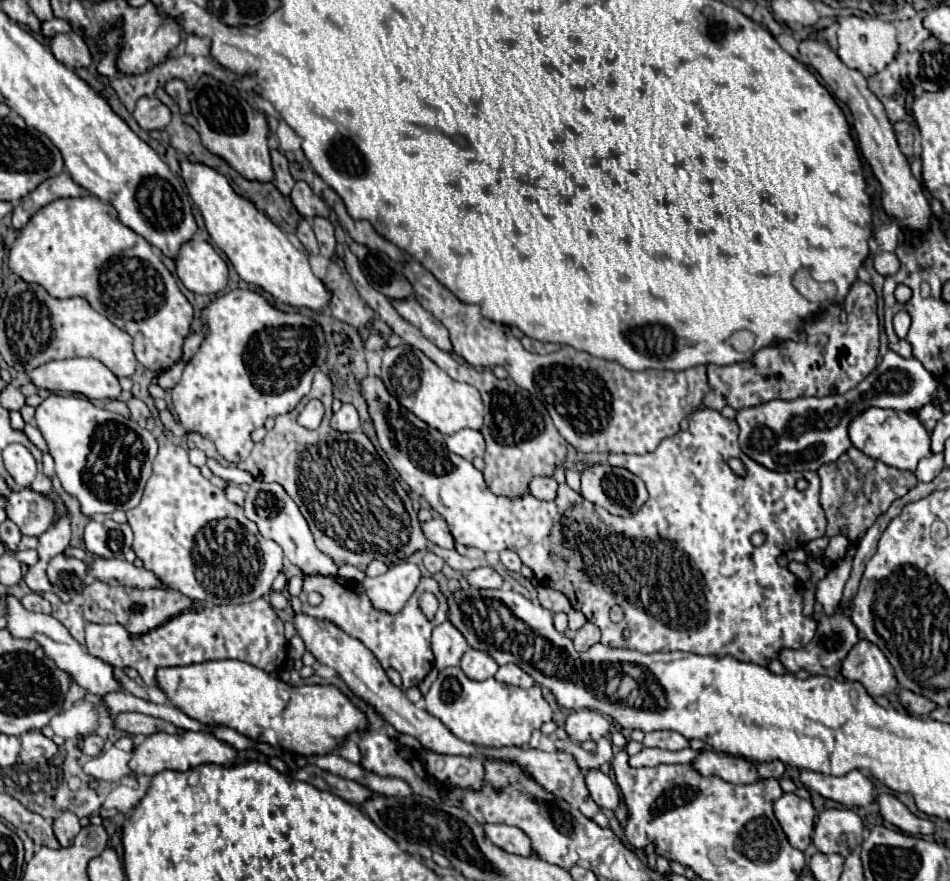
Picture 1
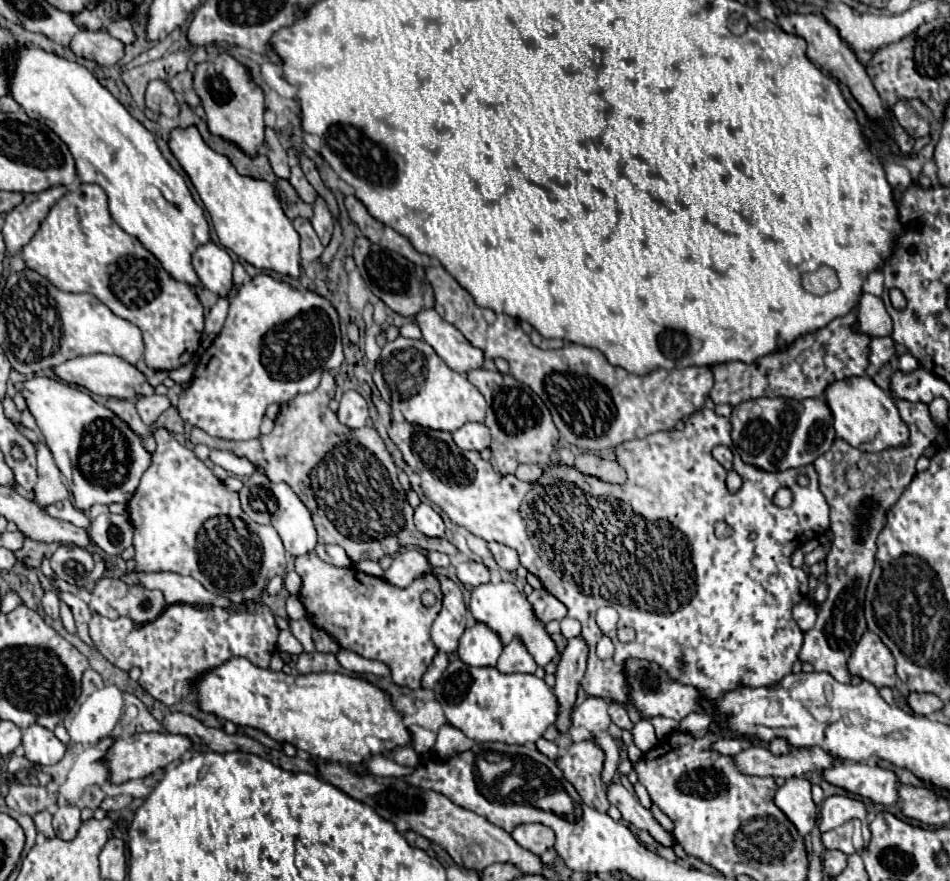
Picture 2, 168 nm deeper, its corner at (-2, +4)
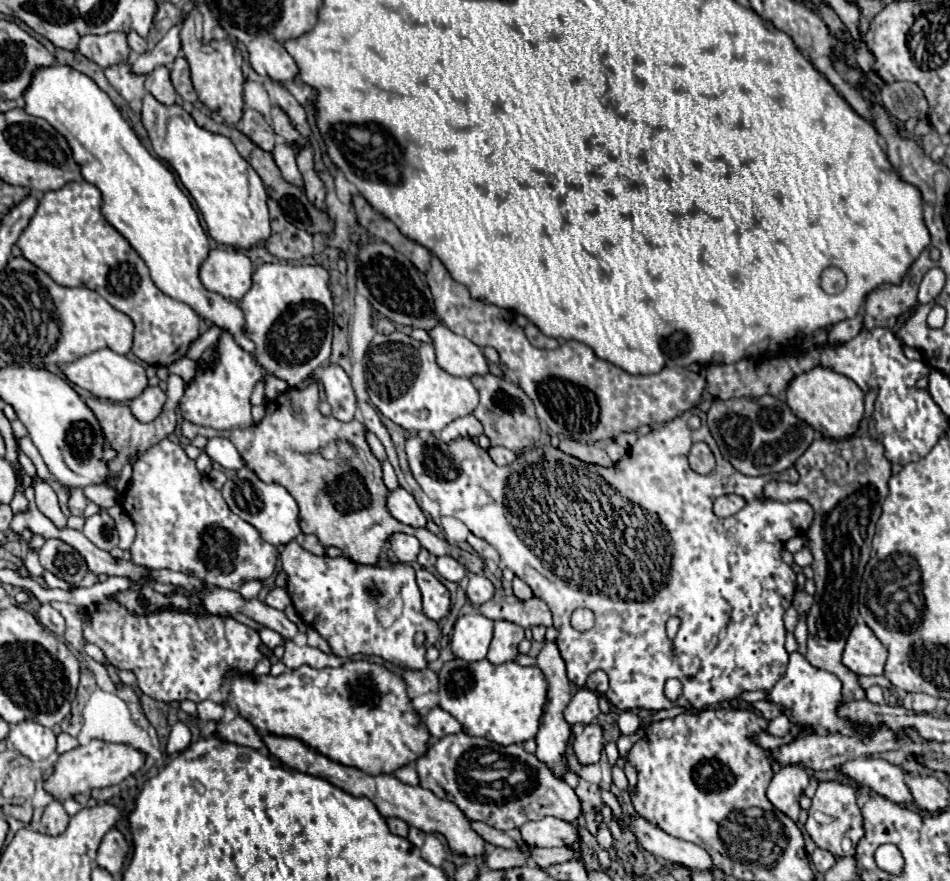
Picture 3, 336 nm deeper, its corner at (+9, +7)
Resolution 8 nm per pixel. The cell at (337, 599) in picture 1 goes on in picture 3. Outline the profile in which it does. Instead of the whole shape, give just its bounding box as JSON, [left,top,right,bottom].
[280,540,440,670]

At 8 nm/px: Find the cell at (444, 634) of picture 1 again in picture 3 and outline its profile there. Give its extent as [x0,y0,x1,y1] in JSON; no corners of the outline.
[416,570,450,620]

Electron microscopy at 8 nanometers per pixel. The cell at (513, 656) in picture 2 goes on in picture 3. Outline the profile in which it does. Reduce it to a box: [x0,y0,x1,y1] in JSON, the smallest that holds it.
[488,620,524,664]

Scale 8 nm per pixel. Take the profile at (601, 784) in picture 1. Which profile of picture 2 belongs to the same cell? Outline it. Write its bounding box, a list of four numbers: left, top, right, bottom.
[605,783,673,847]

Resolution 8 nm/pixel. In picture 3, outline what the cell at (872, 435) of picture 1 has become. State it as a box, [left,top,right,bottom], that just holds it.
[784,366,864,440]

